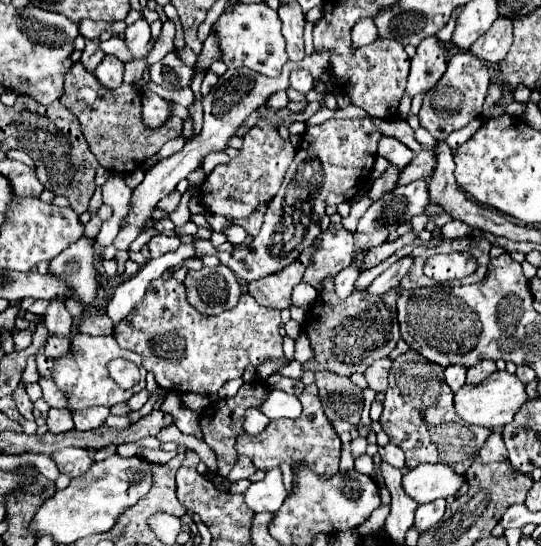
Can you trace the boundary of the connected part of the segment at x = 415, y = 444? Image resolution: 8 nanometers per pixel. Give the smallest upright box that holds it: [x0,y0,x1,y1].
[379,350,491,474]

